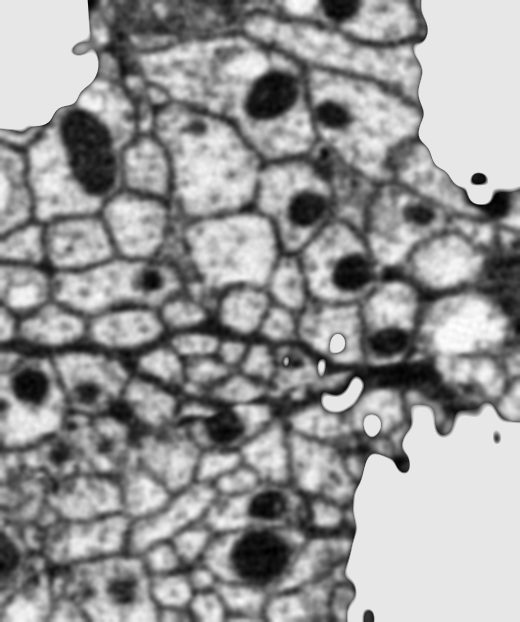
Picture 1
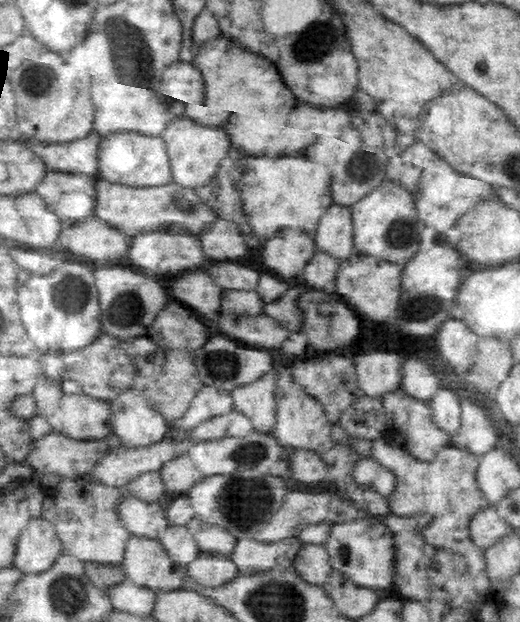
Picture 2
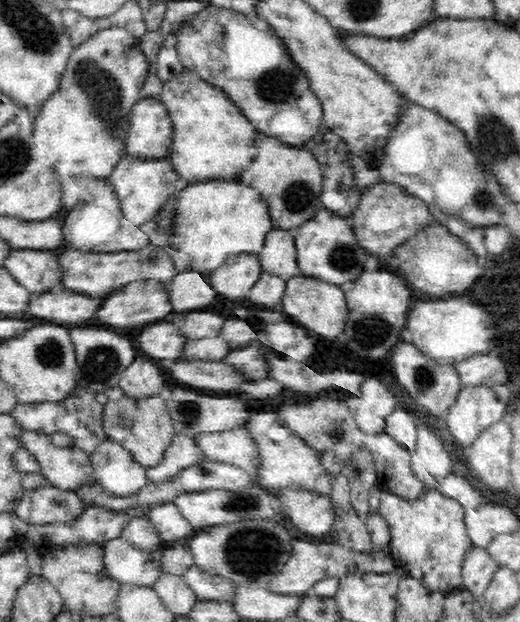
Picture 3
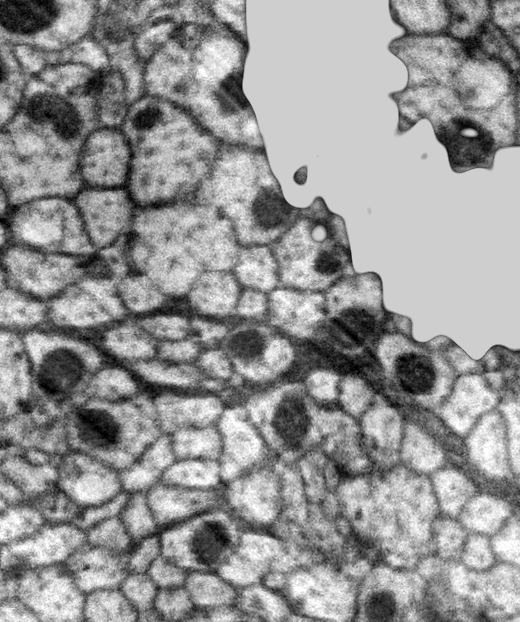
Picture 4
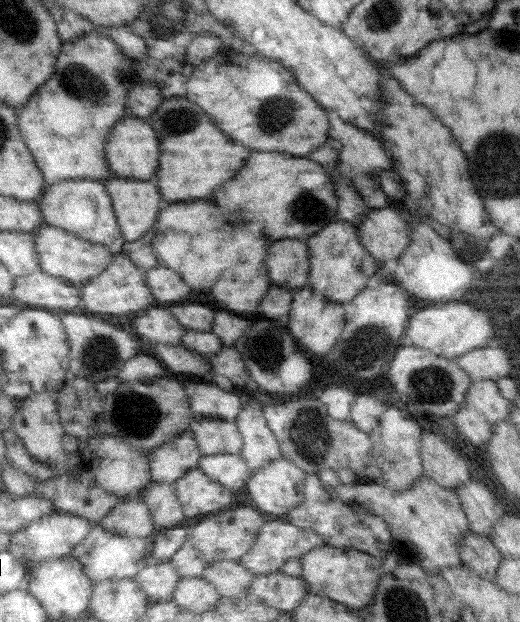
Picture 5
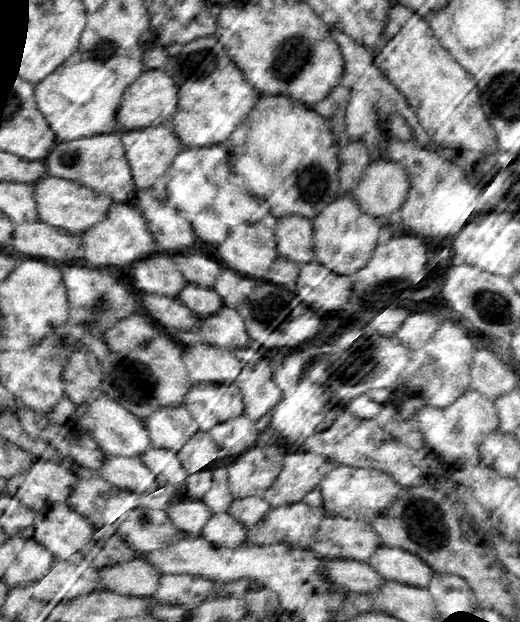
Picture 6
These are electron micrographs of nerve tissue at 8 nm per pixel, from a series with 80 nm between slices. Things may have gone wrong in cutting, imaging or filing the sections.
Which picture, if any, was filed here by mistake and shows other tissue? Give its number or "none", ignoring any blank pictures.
none

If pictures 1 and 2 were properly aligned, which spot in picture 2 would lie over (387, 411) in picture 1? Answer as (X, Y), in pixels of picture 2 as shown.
(390, 378)

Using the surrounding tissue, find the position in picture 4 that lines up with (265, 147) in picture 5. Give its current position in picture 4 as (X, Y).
(221, 138)

